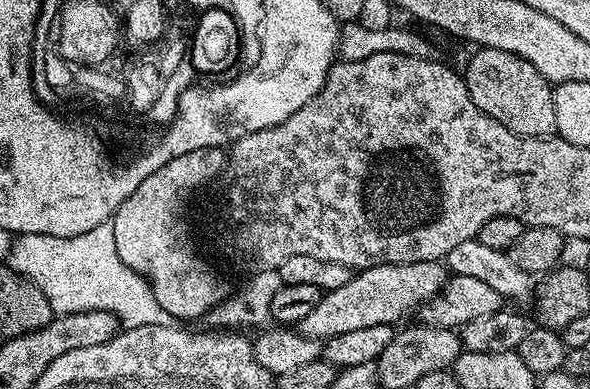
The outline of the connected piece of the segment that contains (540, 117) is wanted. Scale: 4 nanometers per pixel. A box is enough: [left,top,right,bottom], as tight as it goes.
[465,48,555,138]

